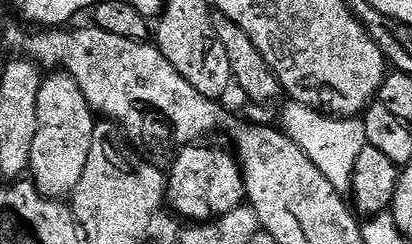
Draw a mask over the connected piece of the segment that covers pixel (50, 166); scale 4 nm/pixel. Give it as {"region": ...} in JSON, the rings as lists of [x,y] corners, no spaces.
{"region":[[[52,73],[41,82],[38,89],[38,121],[34,133],[34,146],[30,149],[31,182],[36,184],[46,199],[63,200],[71,196],[72,190],[82,181],[86,160],[90,157],[92,134],[98,122],[88,102],[82,97],[69,75]]]}

